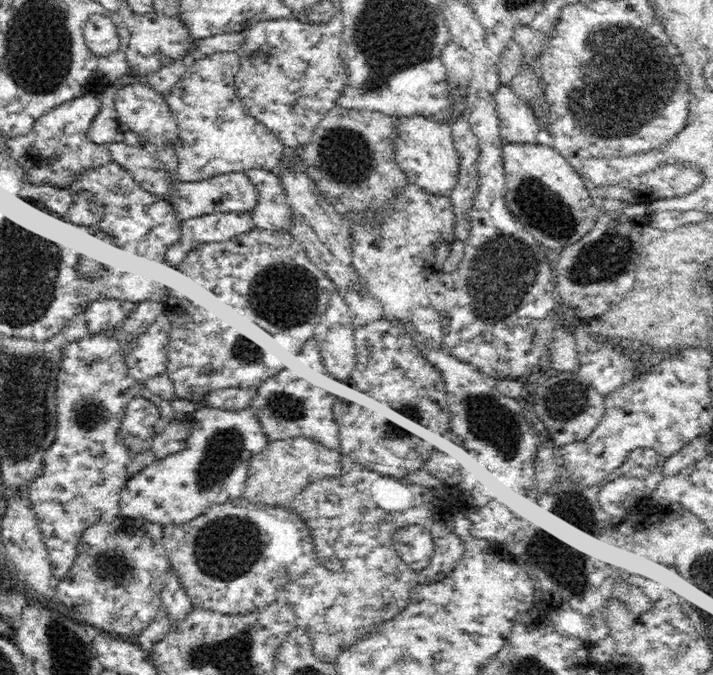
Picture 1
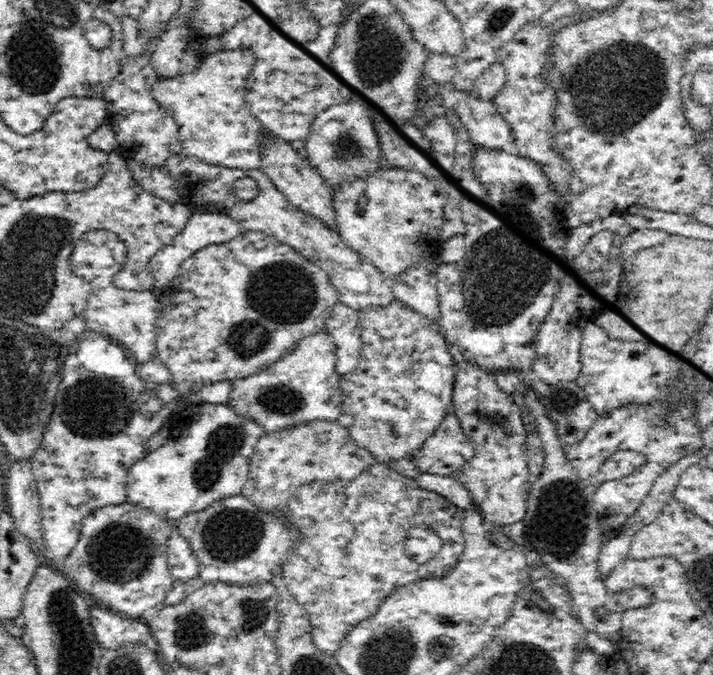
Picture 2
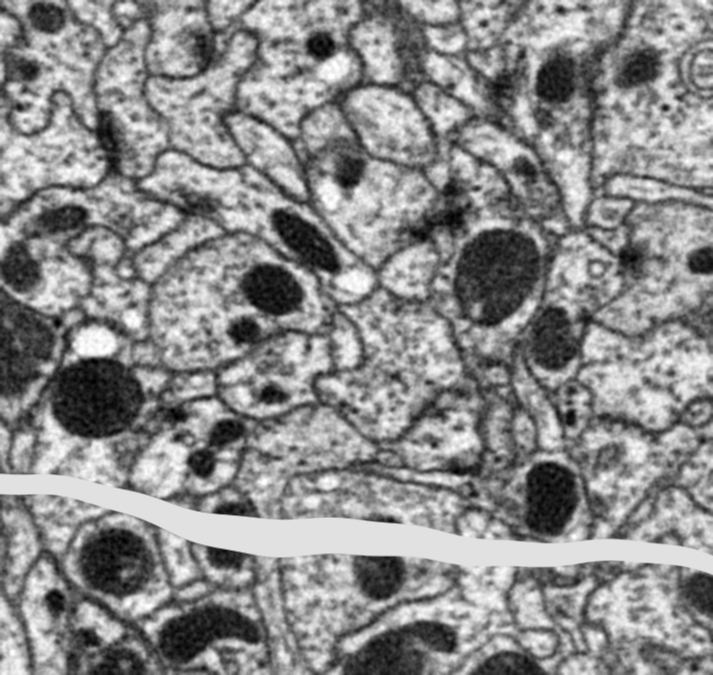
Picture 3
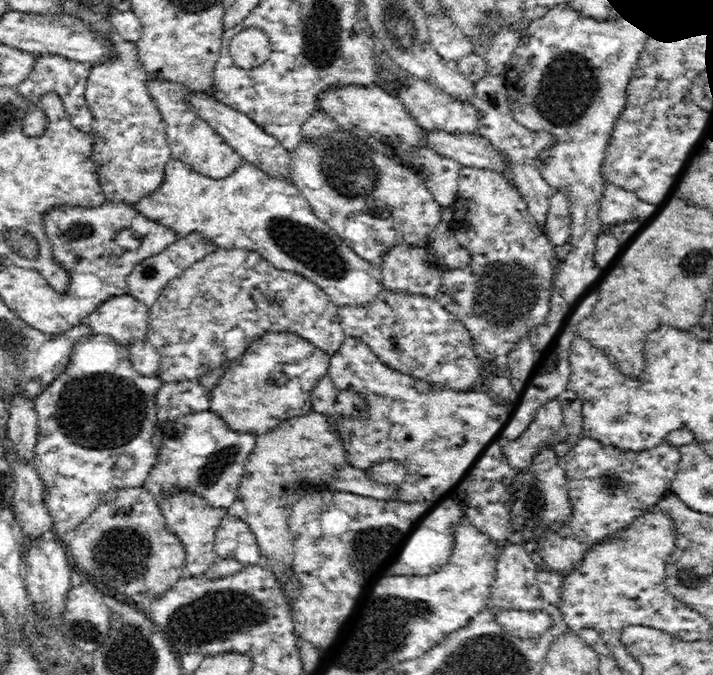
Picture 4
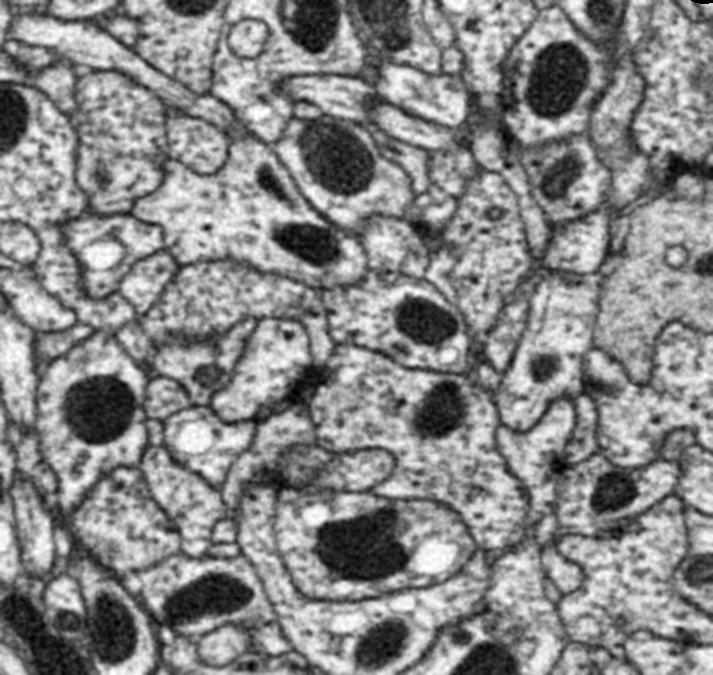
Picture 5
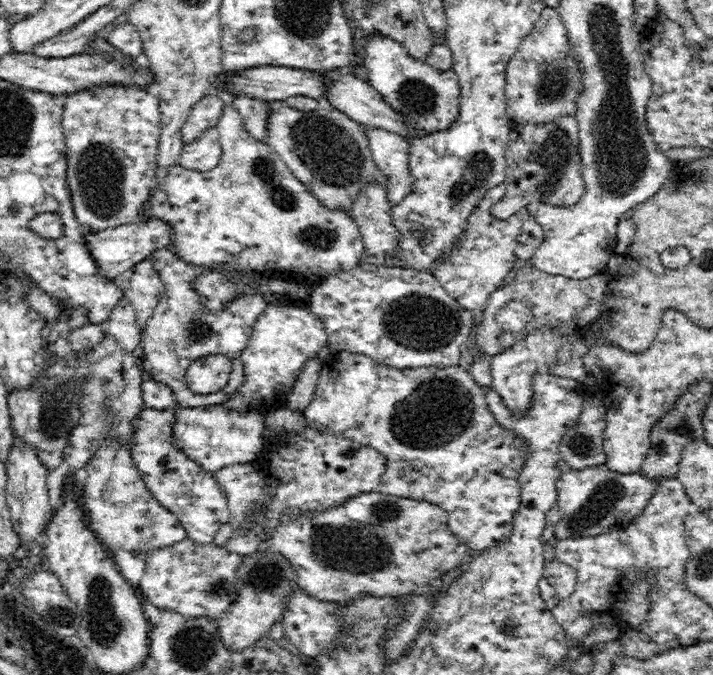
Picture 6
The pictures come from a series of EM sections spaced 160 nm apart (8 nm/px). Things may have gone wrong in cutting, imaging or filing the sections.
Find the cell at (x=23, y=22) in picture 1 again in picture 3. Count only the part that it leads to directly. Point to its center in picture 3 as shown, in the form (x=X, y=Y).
(x=58, y=54)

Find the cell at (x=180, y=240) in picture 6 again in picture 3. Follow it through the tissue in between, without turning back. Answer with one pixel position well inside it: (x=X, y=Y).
(x=244, y=199)

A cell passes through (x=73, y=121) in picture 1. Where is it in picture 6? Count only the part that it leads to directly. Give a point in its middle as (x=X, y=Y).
(x=13, y=166)

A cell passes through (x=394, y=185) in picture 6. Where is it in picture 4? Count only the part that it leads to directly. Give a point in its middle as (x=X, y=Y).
(x=441, y=175)

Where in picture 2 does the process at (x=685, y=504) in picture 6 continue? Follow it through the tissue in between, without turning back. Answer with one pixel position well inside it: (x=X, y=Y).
(x=666, y=643)

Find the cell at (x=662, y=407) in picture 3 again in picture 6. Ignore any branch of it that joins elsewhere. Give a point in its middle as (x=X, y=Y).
(x=637, y=390)

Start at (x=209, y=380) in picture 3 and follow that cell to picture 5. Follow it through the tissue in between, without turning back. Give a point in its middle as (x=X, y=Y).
(x=165, y=396)

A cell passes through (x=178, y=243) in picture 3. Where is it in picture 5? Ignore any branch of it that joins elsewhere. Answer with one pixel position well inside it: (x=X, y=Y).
(x=145, y=284)

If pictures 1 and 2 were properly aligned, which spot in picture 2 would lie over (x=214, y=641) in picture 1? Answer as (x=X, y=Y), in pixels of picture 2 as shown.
(x=223, y=627)

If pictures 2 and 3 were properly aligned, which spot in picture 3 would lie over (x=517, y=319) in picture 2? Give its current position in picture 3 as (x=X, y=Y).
(x=511, y=317)

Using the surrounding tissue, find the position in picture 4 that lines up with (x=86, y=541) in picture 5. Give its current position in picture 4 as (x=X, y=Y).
(x=92, y=545)

